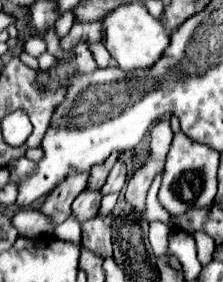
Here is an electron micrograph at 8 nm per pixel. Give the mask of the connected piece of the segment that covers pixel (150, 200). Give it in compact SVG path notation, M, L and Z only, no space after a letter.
M160 172L152 182L146 197L145 218L148 222L159 220L171 227L171 214L168 213L159 203L157 195L162 182L162 172Z

